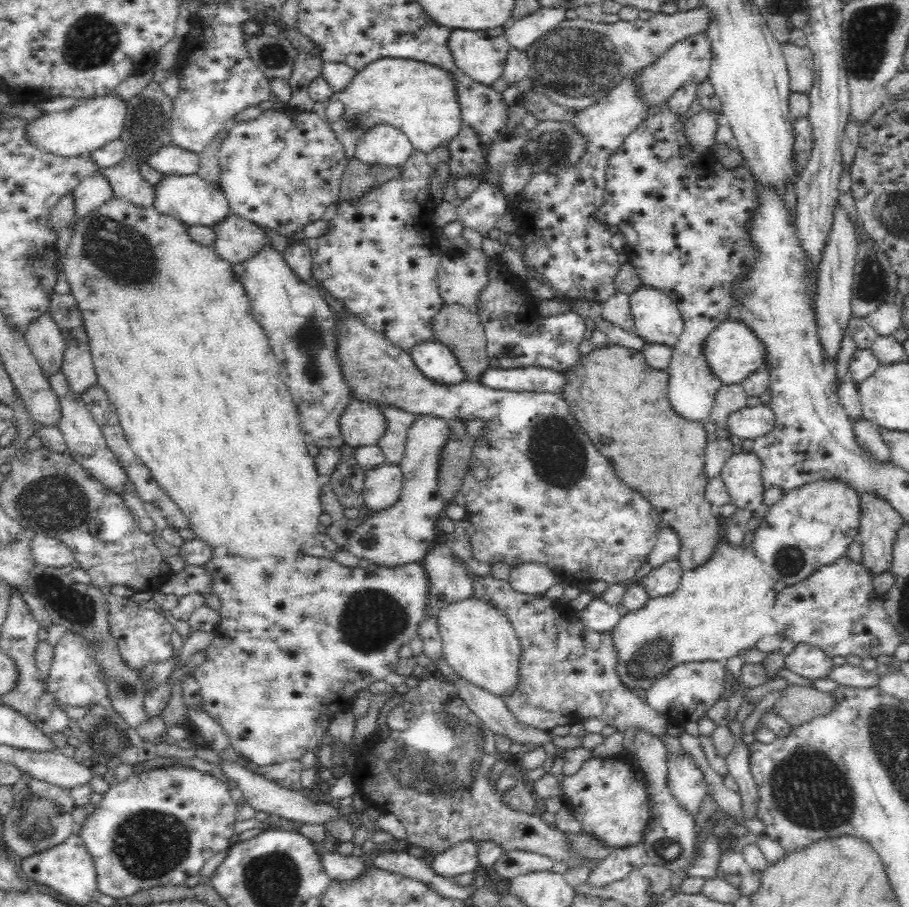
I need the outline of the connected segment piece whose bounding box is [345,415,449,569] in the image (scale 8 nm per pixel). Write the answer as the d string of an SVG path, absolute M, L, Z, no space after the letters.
M418 416L409 428L405 455L400 466L404 482L398 502L385 510L361 517L362 524L356 532L348 532L345 549L359 560L370 562L378 569L394 569L411 563L422 563L428 548L434 544L434 528L447 507L436 484L438 450L447 441L448 423L435 416Z

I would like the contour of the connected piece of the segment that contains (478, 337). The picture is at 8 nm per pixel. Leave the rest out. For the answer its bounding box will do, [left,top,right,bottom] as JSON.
[431,303,489,380]

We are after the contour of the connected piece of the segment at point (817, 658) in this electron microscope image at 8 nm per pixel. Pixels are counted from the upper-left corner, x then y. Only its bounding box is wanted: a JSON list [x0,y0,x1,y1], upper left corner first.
[784,642,834,679]

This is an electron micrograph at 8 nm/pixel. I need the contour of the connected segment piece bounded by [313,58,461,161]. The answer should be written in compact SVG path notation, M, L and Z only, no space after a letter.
M380 58L374 62L368 63L360 70L357 70L356 76L350 80L350 84L334 93L333 100L342 102L342 114L339 119L330 121L326 117L325 102L315 102L313 111L318 114L322 120L326 121L334 131L338 142L341 142L346 160L352 160L355 154L355 146L358 141L370 128L376 124L383 123L393 126L403 132L406 138L411 142L413 150L418 153L429 154L437 150L452 140L460 128L460 109L456 100L456 87L454 79L444 73L444 70L438 66L432 66L424 62L409 59Z

